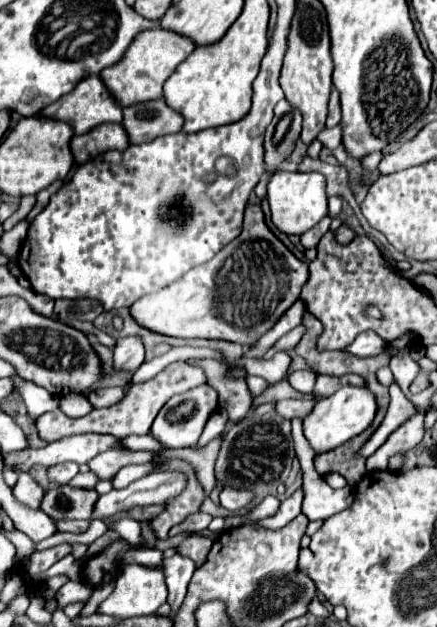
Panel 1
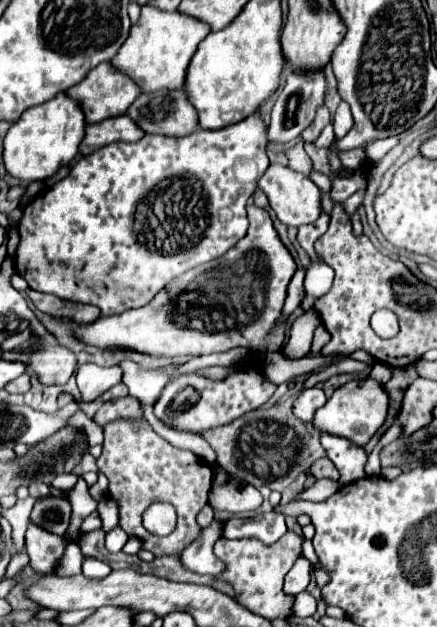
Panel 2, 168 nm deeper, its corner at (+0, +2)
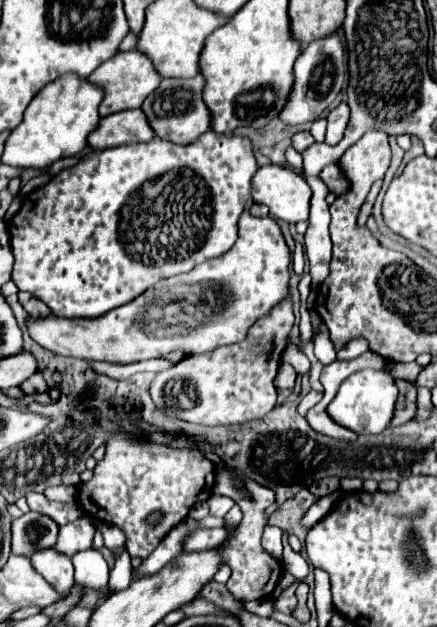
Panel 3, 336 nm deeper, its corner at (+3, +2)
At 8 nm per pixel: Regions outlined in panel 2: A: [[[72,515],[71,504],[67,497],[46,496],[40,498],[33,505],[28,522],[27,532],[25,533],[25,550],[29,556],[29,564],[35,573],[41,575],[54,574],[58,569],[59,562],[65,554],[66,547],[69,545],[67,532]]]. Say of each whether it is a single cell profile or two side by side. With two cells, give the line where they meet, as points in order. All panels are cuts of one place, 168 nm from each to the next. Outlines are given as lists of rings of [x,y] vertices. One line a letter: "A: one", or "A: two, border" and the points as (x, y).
A: two, border (29, 522), (33, 522), (49, 532), (66, 536)

